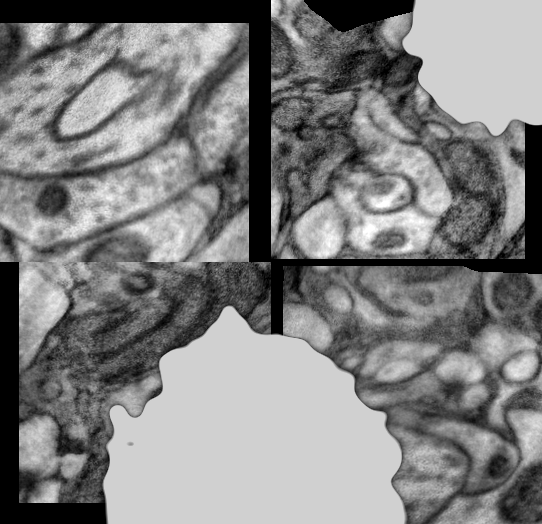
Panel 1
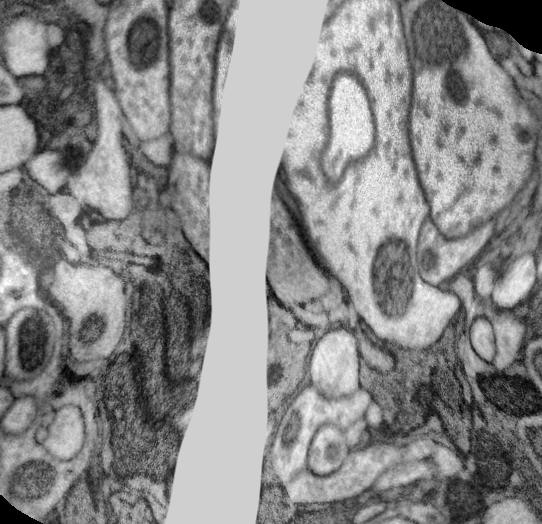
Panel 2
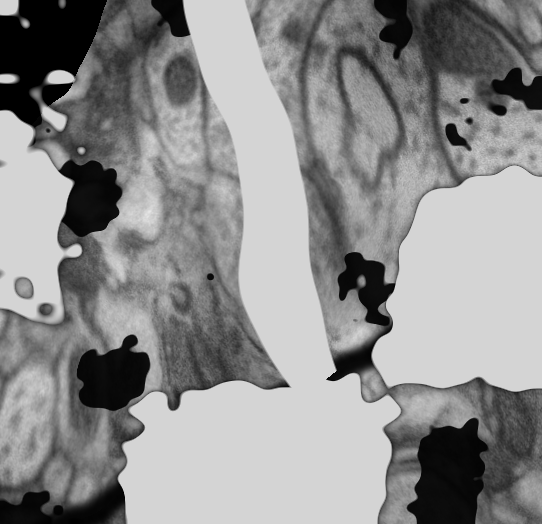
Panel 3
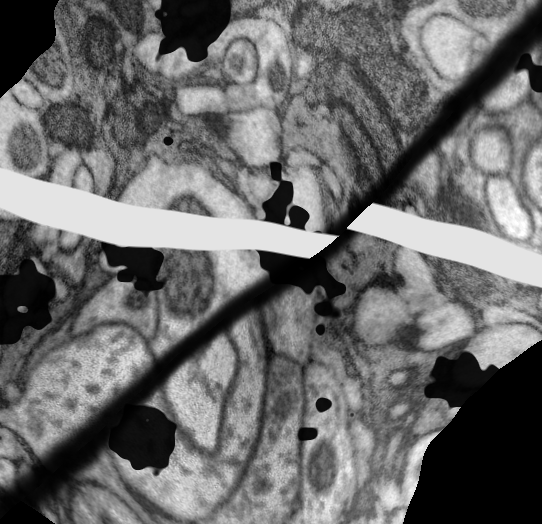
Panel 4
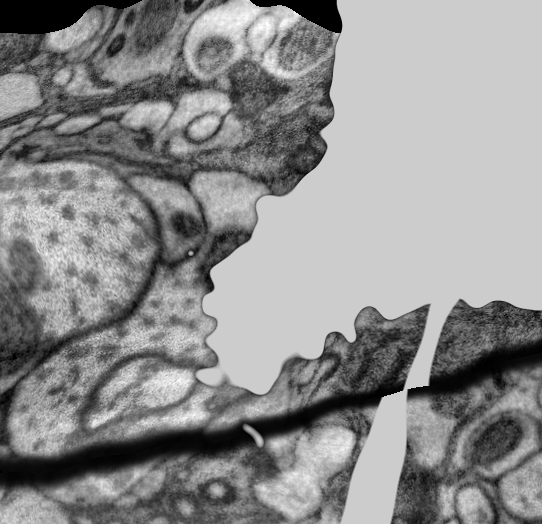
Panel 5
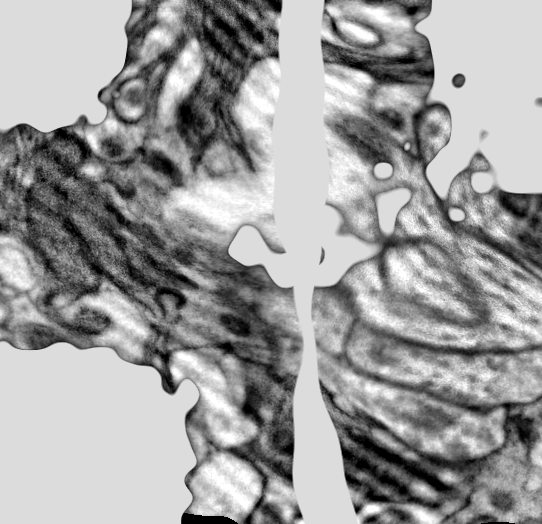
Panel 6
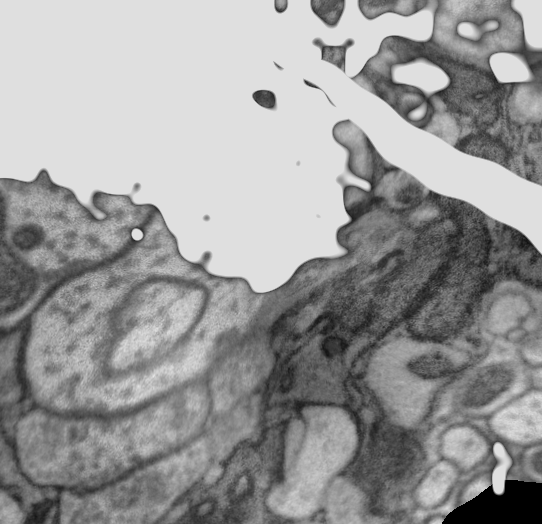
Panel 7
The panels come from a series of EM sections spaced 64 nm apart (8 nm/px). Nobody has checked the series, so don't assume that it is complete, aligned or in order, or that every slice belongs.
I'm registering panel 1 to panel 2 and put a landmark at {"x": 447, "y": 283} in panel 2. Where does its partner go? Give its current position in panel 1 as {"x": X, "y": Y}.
{"x": 503, "y": 432}

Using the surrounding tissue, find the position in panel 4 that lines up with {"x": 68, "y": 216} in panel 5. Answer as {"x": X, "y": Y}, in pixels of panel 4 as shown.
{"x": 98, "y": 393}

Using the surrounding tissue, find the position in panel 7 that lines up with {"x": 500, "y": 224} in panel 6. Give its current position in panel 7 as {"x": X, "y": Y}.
{"x": 48, "y": 257}

